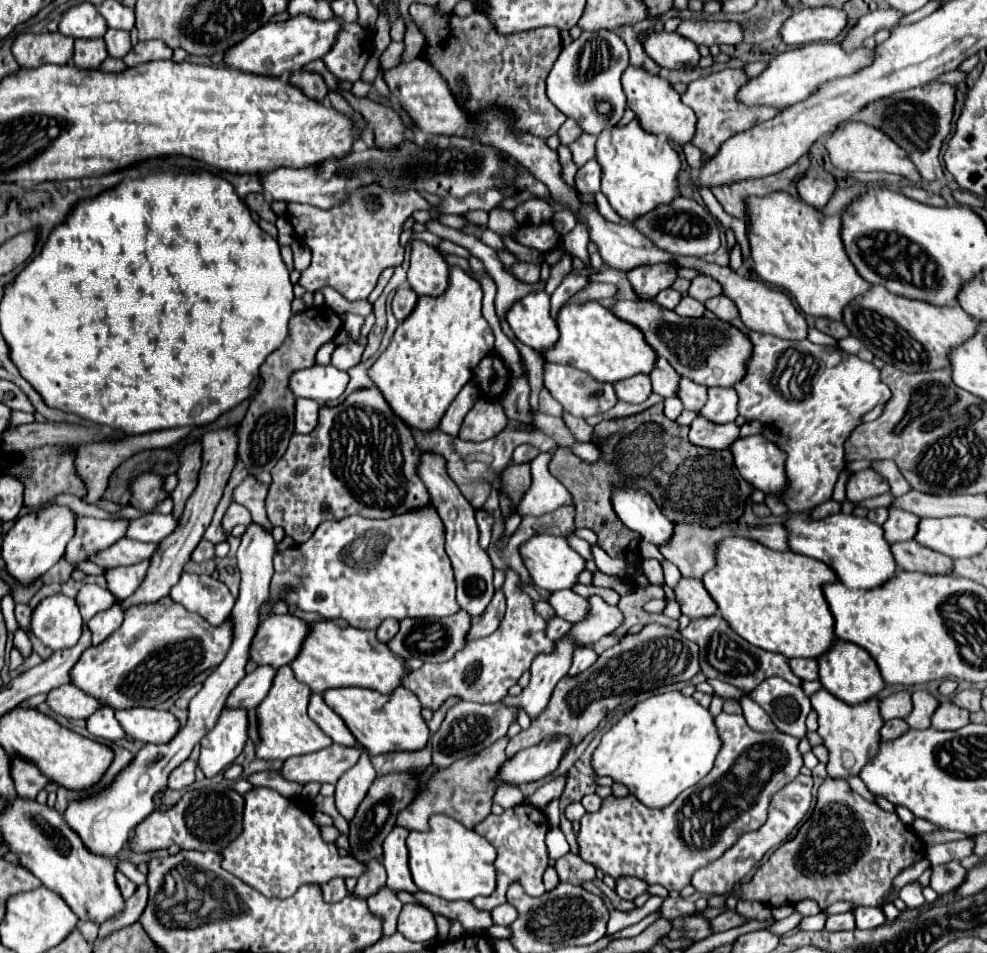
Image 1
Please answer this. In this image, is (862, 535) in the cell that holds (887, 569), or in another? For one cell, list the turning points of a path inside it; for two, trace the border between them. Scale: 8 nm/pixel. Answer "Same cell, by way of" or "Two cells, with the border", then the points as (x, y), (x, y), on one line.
Same cell, by way of (877, 554)

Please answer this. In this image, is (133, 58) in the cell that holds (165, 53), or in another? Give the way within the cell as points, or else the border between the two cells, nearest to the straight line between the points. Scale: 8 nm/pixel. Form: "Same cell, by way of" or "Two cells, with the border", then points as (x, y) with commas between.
Same cell, by way of (148, 51)

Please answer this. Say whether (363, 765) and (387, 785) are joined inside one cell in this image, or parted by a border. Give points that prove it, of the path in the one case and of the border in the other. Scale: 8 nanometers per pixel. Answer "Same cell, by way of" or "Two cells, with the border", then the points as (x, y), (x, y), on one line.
Two cells, with the border (349, 821), (353, 819), (359, 804), (362, 803), (371, 784), (373, 784), (378, 775)

